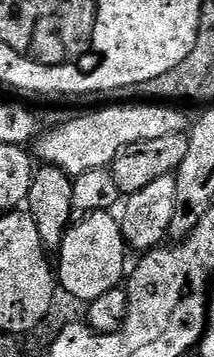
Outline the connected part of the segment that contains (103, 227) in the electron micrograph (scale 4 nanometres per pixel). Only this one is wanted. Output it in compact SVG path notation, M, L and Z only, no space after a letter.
M112 211L90 212L84 218L78 219L66 232L60 248L55 252L55 275L62 293L65 291L77 300L88 302L107 294L107 290L122 287L127 276L127 245L120 219L113 215Z

